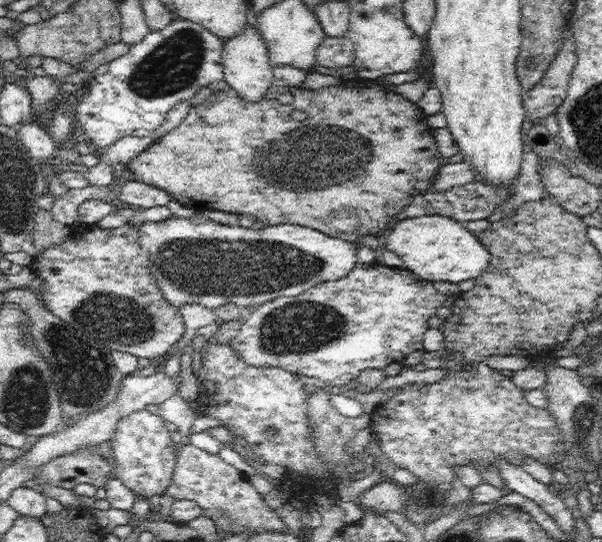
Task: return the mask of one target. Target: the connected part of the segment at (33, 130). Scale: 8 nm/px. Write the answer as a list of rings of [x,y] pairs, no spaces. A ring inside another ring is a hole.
[[[33,119],[18,126],[18,136],[36,163],[51,161],[56,157],[57,144],[46,127]]]

